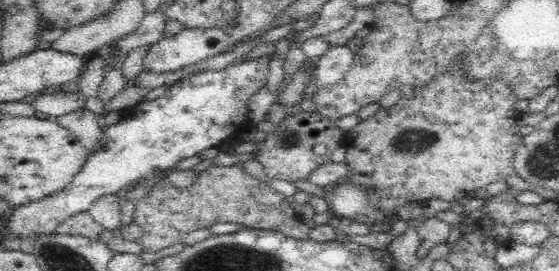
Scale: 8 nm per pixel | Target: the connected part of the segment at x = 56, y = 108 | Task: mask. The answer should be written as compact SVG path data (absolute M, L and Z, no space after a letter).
M59 90L57 94L42 95L33 103L36 114L45 118L57 118L63 114L86 107L86 95L82 91L74 93Z

